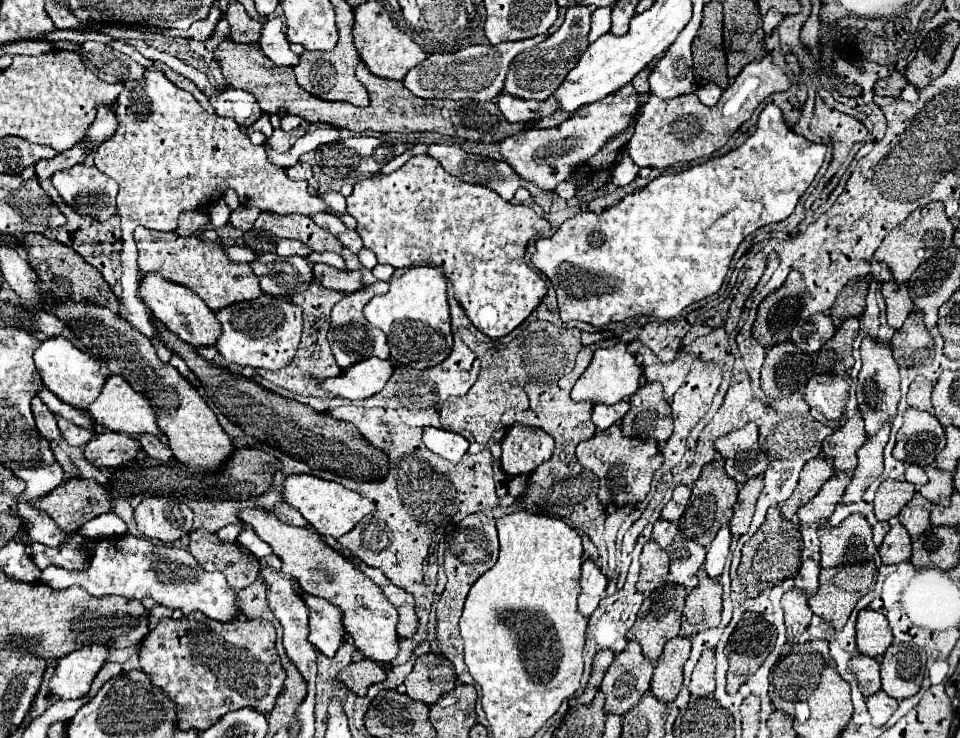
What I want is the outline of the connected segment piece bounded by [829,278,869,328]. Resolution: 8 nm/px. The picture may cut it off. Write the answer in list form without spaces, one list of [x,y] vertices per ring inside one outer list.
[[[849,280],[847,286],[839,292],[835,304],[831,306],[831,318],[835,322],[835,326],[839,328],[847,318],[861,318],[861,314],[865,312],[865,298],[867,298],[867,290],[869,290],[869,282],[867,280]]]

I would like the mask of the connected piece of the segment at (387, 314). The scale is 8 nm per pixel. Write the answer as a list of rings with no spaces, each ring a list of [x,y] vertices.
[[[409,268],[403,276],[393,278],[389,292],[385,296],[375,296],[365,306],[363,314],[373,326],[385,332],[391,358],[395,358],[401,366],[425,370],[441,364],[451,354],[453,332],[447,304],[447,278],[439,268]]]

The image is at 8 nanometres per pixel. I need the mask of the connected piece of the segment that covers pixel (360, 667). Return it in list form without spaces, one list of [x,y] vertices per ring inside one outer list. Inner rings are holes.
[[[371,660],[353,662],[339,674],[339,680],[357,696],[367,696],[367,688],[377,682],[383,682],[385,678],[385,670]]]

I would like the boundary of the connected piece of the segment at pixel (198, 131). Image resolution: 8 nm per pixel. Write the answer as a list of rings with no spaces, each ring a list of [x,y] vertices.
[[[147,68],[143,78],[127,80],[115,104],[115,110],[119,116],[119,128],[113,138],[103,142],[101,148],[93,152],[93,164],[119,184],[117,212],[121,216],[121,230],[123,230],[121,248],[131,248],[133,230],[137,226],[145,226],[145,228],[153,228],[161,232],[175,230],[179,212],[195,210],[201,204],[211,206],[229,188],[237,190],[243,206],[257,206],[263,210],[271,210],[275,214],[307,214],[309,216],[315,212],[329,210],[329,206],[319,196],[311,196],[307,192],[307,182],[303,180],[295,182],[285,176],[283,168],[269,164],[265,146],[251,144],[249,136],[239,130],[235,120],[205,112],[201,104],[189,92],[169,82],[169,78],[161,70]]]

